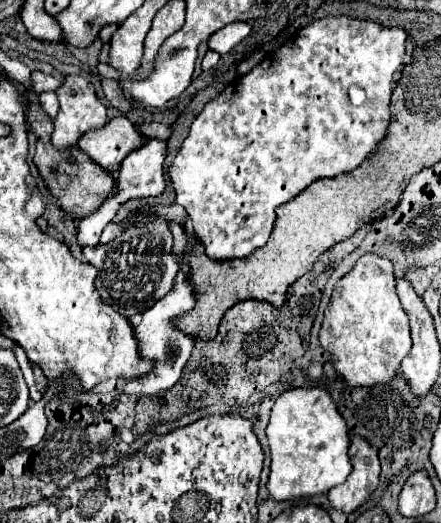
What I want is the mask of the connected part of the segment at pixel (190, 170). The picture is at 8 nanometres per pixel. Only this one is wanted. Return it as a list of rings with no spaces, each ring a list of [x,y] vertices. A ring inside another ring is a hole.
[[[328,16],[322,20],[314,20],[312,24],[304,26],[294,38],[290,38],[286,44],[282,44],[278,50],[274,50],[268,58],[264,58],[250,74],[240,76],[236,82],[232,82],[216,100],[208,102],[204,110],[198,114],[198,118],[190,126],[190,134],[182,142],[182,148],[174,156],[174,160],[168,166],[170,180],[176,188],[176,202],[186,208],[194,232],[204,244],[204,252],[208,258],[220,262],[220,260],[234,260],[234,258],[248,258],[256,248],[268,242],[274,222],[276,222],[276,208],[290,198],[298,196],[310,182],[318,178],[332,178],[344,172],[354,170],[360,166],[370,152],[376,150],[378,142],[386,136],[388,120],[390,120],[390,96],[394,88],[394,72],[402,66],[404,58],[404,42],[406,32],[400,26],[382,26],[372,20],[356,20],[348,16]]]

